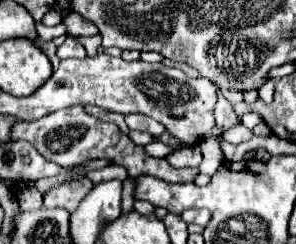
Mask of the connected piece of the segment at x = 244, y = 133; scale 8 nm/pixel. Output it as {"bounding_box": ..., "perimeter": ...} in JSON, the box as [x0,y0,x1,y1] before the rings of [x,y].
{"bounding_box":[223,124,253,144],"perimeter":[[[243,124],[233,126],[233,128],[229,128],[229,130],[223,134],[223,138],[225,138],[225,140],[229,140],[229,142],[233,142],[233,144],[247,142],[251,136],[253,136],[253,132],[251,132],[249,128],[245,128]]]}

